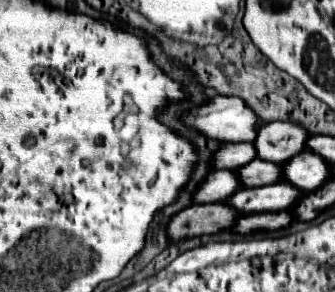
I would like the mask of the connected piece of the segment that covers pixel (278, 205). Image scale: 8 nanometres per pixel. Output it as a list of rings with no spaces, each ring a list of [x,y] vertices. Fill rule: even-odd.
[[[278,181],[274,185],[266,185],[266,187],[258,187],[258,189],[242,189],[236,195],[232,195],[230,199],[226,199],[224,203],[234,205],[234,209],[238,209],[242,215],[250,215],[250,213],[262,213],[262,211],[286,211],[290,209],[290,205],[294,205],[294,201],[298,201],[298,197],[302,197],[302,189],[294,189],[294,185],[290,185],[290,181]]]

